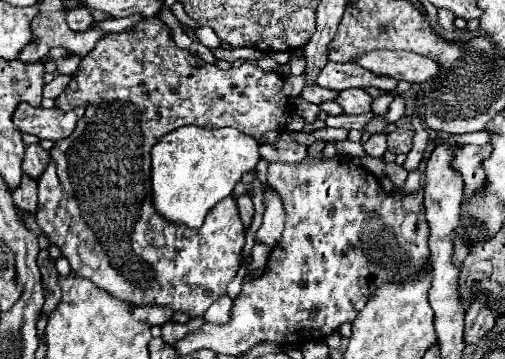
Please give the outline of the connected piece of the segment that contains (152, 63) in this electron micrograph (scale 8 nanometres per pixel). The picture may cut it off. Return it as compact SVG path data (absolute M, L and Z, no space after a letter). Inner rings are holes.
M146 18L144 22L140 22L138 26L134 26L132 30L126 30L126 32L118 32L118 34L108 34L104 36L102 40L98 40L96 48L86 54L86 58L82 58L82 64L78 66L80 70L72 76L70 84L68 84L68 90L62 92L58 98L56 98L56 108L60 110L72 110L72 108L78 108L78 106L84 106L86 108L86 114L82 116L82 120L76 124L74 132L64 138L64 140L58 140L54 144L54 148L50 150L50 164L48 168L44 170L44 174L40 176L38 180L38 212L36 212L36 222L38 226L44 230L44 234L50 238L50 242L54 242L62 254L68 258L72 270L82 276L82 278L88 278L92 280L98 288L106 290L108 294L112 294L114 298L120 298L120 300L126 300L126 302L132 302L134 306L148 306L148 304L156 304L156 306L168 306L172 310L178 310L178 312L186 312L190 316L202 316L210 304L214 300L218 300L220 296L226 294L226 286L228 282L236 276L238 268L240 268L240 252L242 252L242 246L244 246L244 224L240 222L240 216L238 216L238 208L236 208L236 202L232 196L220 200L210 212L208 212L208 218L204 220L204 224L198 228L198 230L188 230L188 226L180 226L180 224L174 224L174 222L168 222L166 218L162 218L154 204L152 204L152 176L150 176L150 150L152 146L168 132L184 126L184 124L198 124L202 128L220 128L220 126L232 126L232 128L238 128L238 130L244 130L244 134L250 134L252 138L256 138L260 144L274 144L278 134L284 130L288 118L290 118L290 98L284 94L282 86L284 86L284 76L278 74L278 72L264 72L260 70L254 62L244 62L240 66L234 66L230 68L228 72L216 68L214 64L208 64L204 62L202 58L190 54L188 50L180 50L174 40L172 40L172 32L170 28L158 18ZM86 246L88 252L92 252L92 256L96 256L96 260L84 260L80 258L78 250Z

